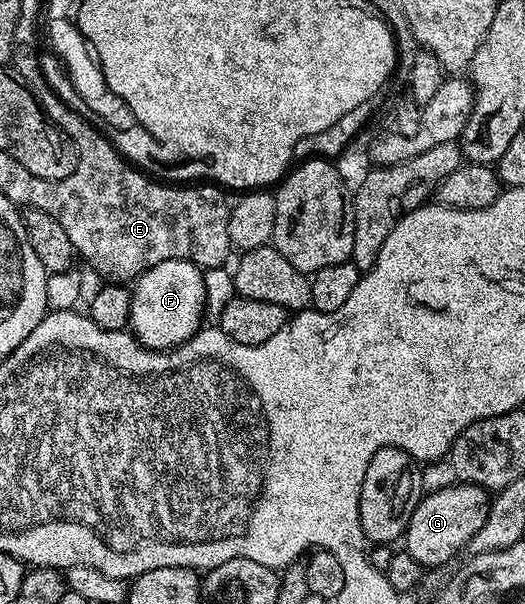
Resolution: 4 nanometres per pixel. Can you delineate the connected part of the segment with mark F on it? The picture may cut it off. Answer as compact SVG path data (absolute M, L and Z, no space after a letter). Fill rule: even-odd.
M187 260L160 262L133 281L128 328L144 348L175 348L200 331L205 310L206 277L203 269Z

